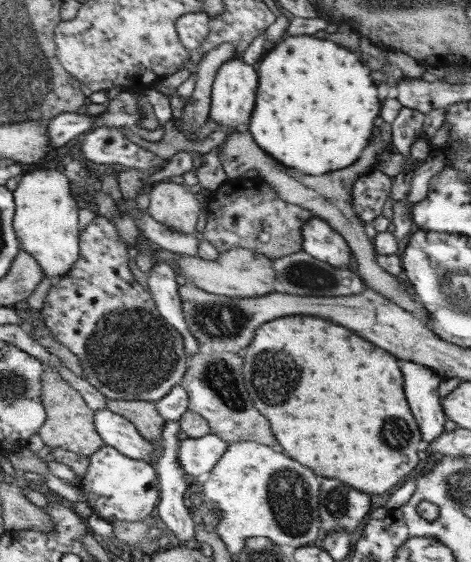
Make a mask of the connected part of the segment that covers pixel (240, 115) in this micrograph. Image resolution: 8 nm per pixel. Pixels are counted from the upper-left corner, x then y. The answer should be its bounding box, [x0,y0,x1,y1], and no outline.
[212,58,259,132]

